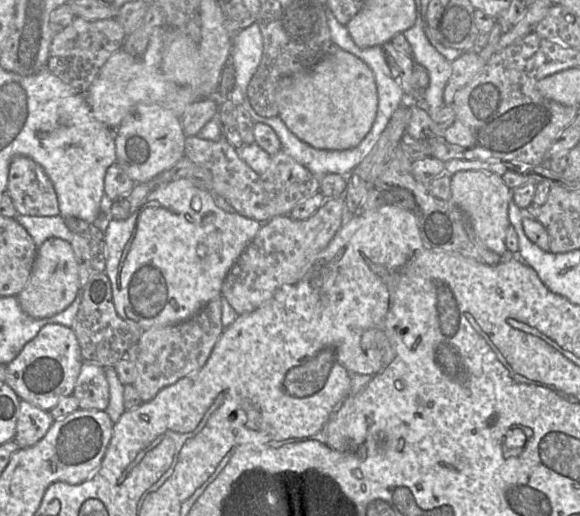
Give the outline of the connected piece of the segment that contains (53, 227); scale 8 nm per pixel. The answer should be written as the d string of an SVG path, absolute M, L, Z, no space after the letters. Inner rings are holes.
M17 215L16 220L33 238L37 247L50 238L61 238L72 242L74 232L67 226L63 216L29 216Z

